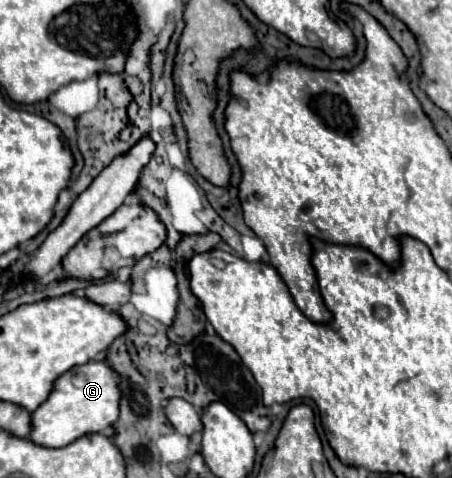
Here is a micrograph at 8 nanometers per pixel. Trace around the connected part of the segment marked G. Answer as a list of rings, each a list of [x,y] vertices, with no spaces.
[[[87,362],[71,368],[53,386],[49,398],[33,412],[31,440],[47,448],[61,448],[91,432],[103,432],[119,418],[121,404],[121,376],[105,362]]]

